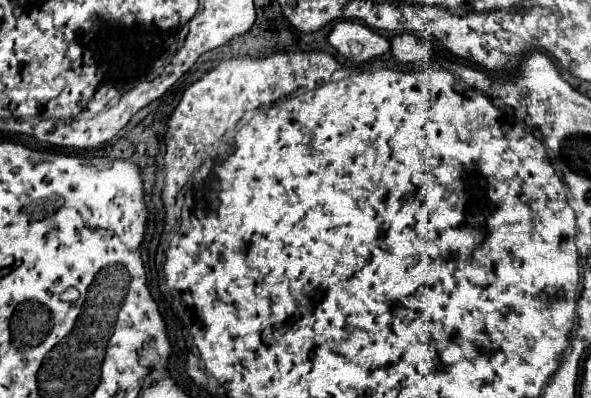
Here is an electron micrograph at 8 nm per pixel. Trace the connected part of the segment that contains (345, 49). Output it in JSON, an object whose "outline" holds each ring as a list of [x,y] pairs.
{"outline":[[[341,20],[327,36],[329,44],[347,60],[365,62],[389,50],[389,40],[367,24]]]}

